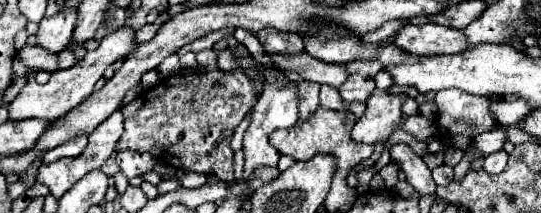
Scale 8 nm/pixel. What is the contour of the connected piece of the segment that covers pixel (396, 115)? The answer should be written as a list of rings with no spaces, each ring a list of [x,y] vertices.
[[[375,90],[371,100],[367,100],[365,114],[357,120],[351,130],[351,138],[355,142],[385,142],[393,128],[403,122],[401,102],[405,94],[387,94],[387,90]]]

